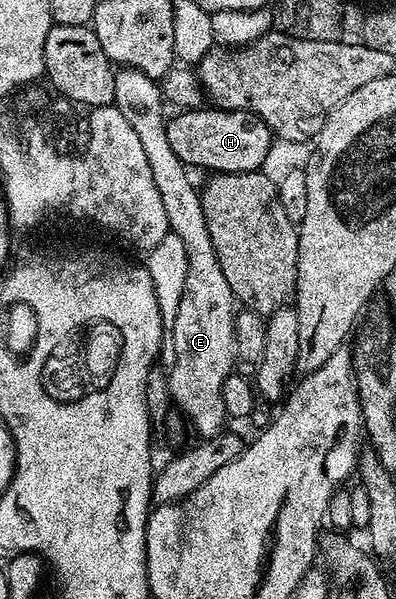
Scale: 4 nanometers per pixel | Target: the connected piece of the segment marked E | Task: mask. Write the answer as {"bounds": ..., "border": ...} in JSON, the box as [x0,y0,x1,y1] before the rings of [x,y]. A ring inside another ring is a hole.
{"bounds":[112,69,238,437],"border":[[[129,69],[115,70],[114,84],[116,93],[112,106],[120,109],[128,125],[132,125],[144,154],[148,156],[152,181],[156,181],[156,189],[160,192],[170,231],[184,241],[184,249],[188,253],[188,273],[184,277],[180,309],[168,331],[169,339],[176,345],[176,365],[172,365],[168,379],[170,395],[183,420],[198,437],[209,437],[219,434],[228,423],[222,390],[224,381],[235,370],[238,358],[238,334],[234,328],[236,300],[232,289],[228,289],[224,269],[220,269],[220,261],[212,249],[212,237],[208,233],[208,221],[204,221],[199,188],[194,188],[187,164],[182,163],[180,157],[172,153],[172,145],[168,145],[168,107],[163,100],[161,86],[152,77]]]}

